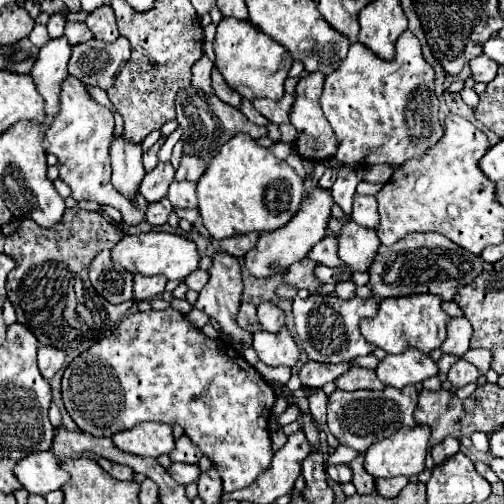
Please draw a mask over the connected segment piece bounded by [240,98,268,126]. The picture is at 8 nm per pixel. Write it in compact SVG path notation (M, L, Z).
M246 98L242 100L242 104L240 104L240 110L242 110L242 114L250 120L250 122L256 122L256 124L262 124L262 126L266 126L268 124L268 120L262 116L262 114L258 114L256 110L254 110L254 106L252 106L252 102L248 102Z

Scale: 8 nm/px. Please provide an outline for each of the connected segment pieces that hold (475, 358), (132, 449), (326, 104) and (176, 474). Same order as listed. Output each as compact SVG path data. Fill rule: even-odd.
M470 348L468 352L466 352L466 356L464 356L464 360L468 360L468 362L472 362L478 370L480 370L480 378L478 378L478 384L484 384L486 382L486 372L490 370L490 358L492 358L492 352L488 352L488 350L474 350L474 348Z
M144 422L136 428L130 428L128 432L120 432L112 436L114 444L130 454L136 456L160 456L168 454L174 448L174 436L172 428L168 424L156 424L156 422Z
M406 30L398 38L396 54L392 60L382 60L368 48L364 48L364 44L354 42L340 68L326 76L320 106L340 142L336 158L342 164L400 166L410 158L422 156L426 148L434 146L444 136L444 130L438 120L438 98L434 96L434 68L424 60L420 42L410 30Z
M172 462L168 468L170 476L178 482L178 484L190 484L198 480L198 466L196 464L184 464L184 462Z

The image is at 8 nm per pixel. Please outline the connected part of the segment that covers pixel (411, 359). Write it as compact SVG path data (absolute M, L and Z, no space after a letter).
M408 348L408 352L386 354L386 358L378 362L376 374L384 384L404 388L438 374L438 366L428 354Z

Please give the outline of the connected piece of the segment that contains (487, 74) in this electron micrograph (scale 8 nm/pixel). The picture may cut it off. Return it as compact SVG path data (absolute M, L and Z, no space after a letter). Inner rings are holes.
M480 54L480 56L476 56L476 58L470 60L470 68L472 68L472 78L476 82L486 82L488 84L490 80L494 80L498 64L494 60L490 60L488 56Z

